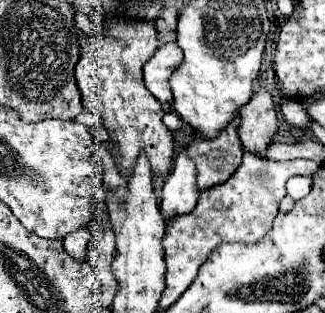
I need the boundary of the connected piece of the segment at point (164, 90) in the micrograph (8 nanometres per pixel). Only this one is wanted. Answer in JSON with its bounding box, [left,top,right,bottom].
[143,43,183,103]

